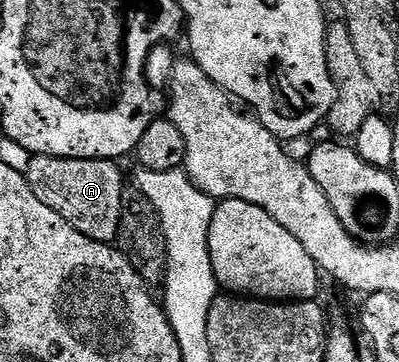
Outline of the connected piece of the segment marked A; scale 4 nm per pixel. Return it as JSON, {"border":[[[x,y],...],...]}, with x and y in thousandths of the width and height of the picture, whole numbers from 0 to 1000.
{"border":[[[98,425],[73,439],[60,478],[80,530],[110,552],[130,586],[160,597],[190,641],[243,669],[283,671],[296,655],[303,602],[306,470],[273,436],[133,436]]]}

